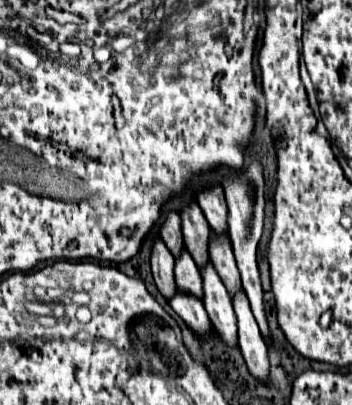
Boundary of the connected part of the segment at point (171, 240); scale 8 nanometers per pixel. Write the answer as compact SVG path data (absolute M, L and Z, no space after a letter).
M169 211L165 221L161 223L161 239L165 241L167 249L177 257L183 247L183 235L181 235L181 219L175 211Z

